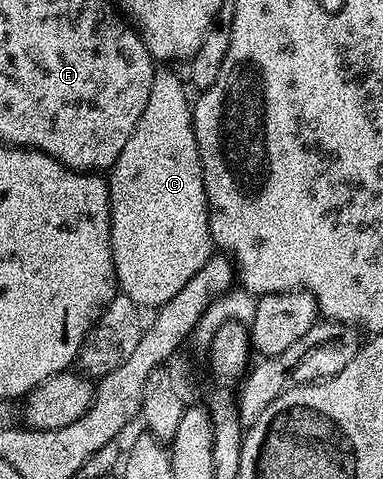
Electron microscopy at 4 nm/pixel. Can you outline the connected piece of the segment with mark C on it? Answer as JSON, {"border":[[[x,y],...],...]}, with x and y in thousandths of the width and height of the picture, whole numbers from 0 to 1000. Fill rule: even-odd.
{"border":[[[402,142],[384,223],[373,223],[373,240],[363,240],[363,257],[352,257],[352,273],[342,273],[342,290],[332,290],[321,315],[311,315],[311,332],[279,361],[285,505],[305,568],[305,601],[363,641],[392,649],[467,616],[488,582],[499,582],[499,574],[561,528],[546,480],[546,418],[530,390],[530,349],[504,271],[504,221],[483,190],[488,177],[467,169],[457,142]]]}

